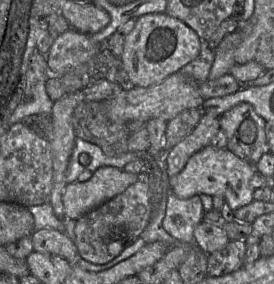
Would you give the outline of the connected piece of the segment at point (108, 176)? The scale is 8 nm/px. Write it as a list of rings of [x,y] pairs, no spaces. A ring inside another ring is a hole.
[[[101,167],[86,182],[70,182],[63,194],[66,219],[76,221],[89,211],[123,193],[138,179],[137,174],[115,167]]]

